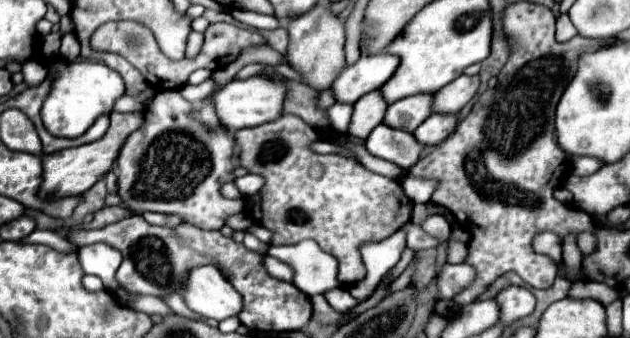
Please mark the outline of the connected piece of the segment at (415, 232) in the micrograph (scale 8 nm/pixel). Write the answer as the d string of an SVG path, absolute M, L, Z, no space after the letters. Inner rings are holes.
M408 222L404 224L403 227L407 232L406 245L410 249L418 251L418 249L430 249L430 247L438 247L438 241L434 241L434 237L430 237L430 235L422 233L422 229L418 225Z

